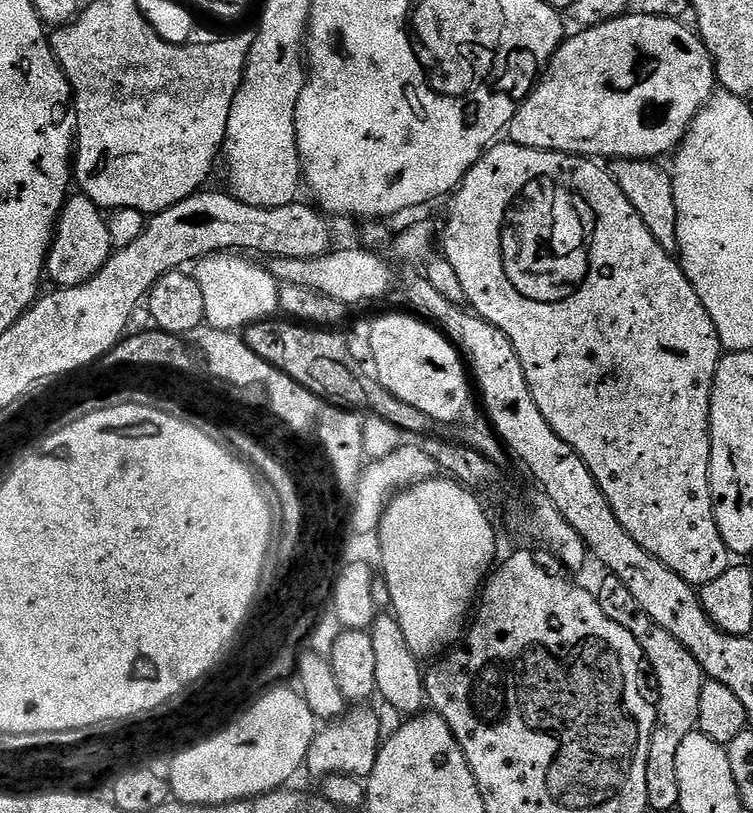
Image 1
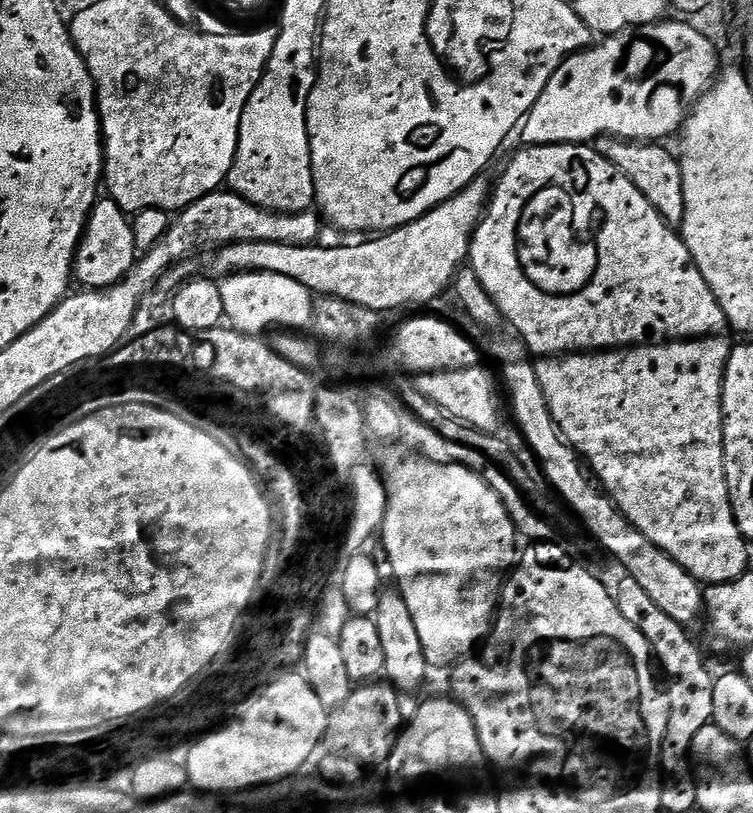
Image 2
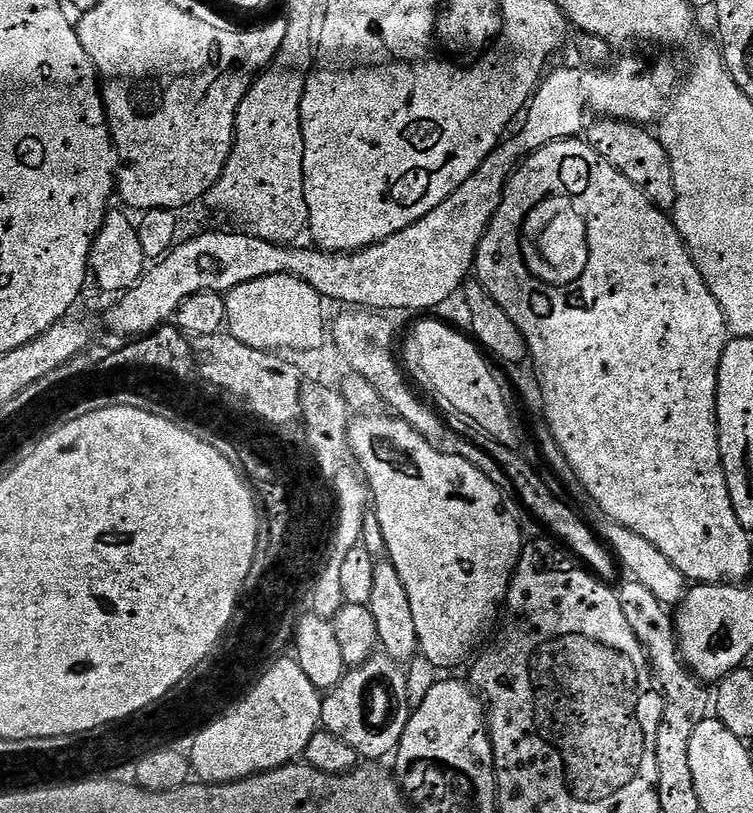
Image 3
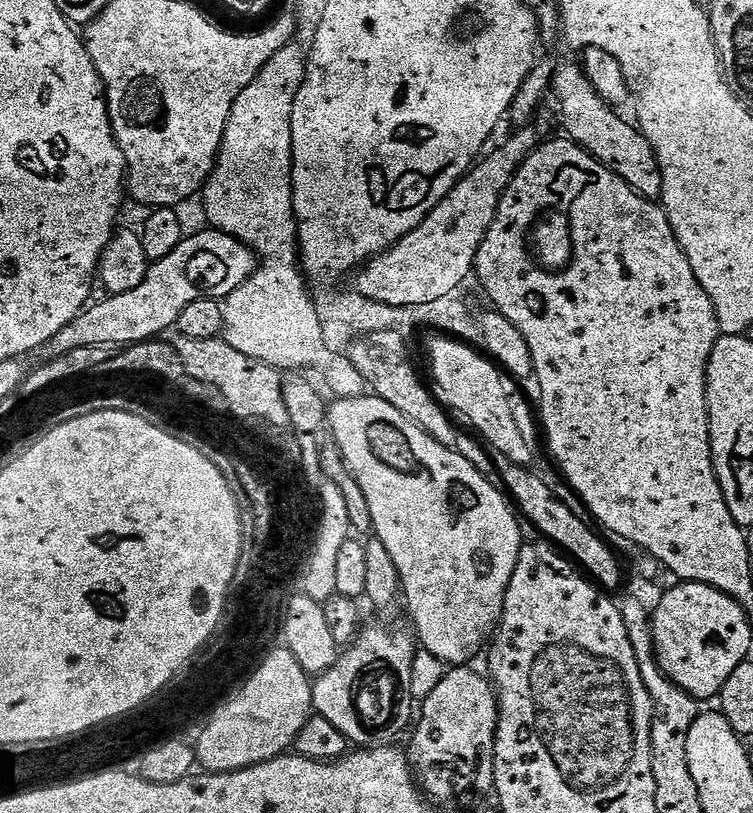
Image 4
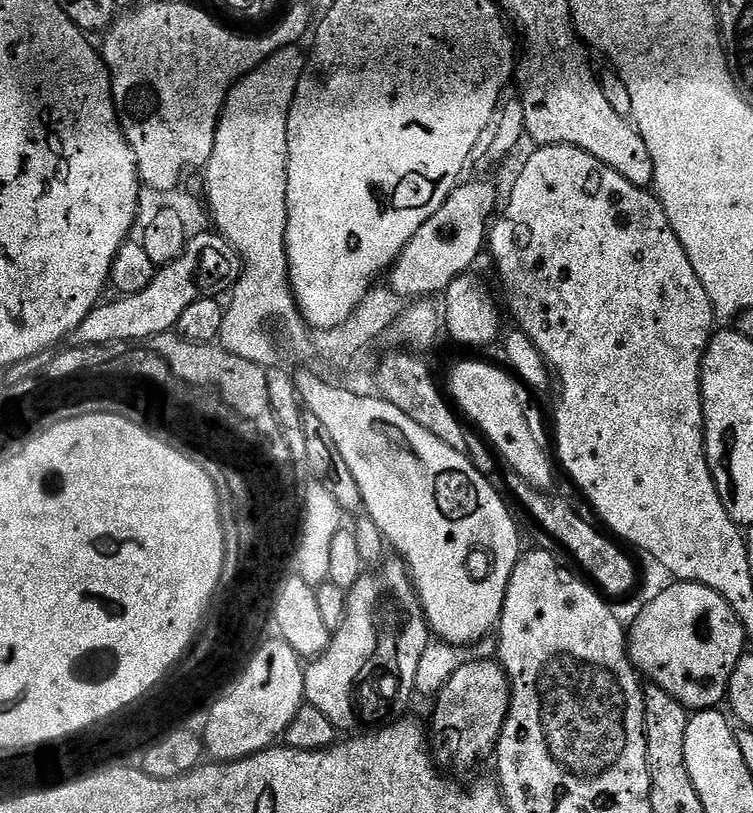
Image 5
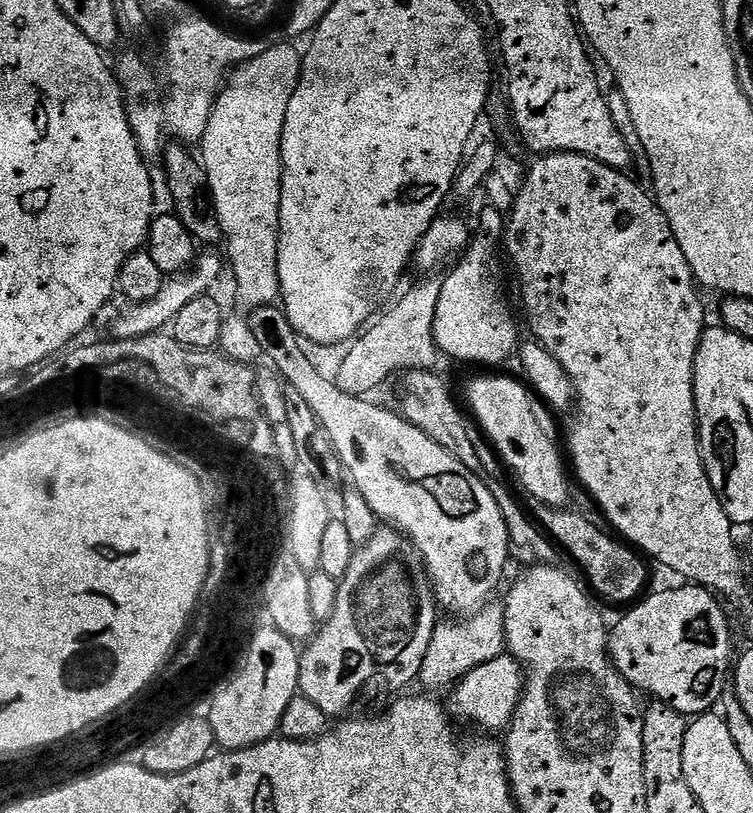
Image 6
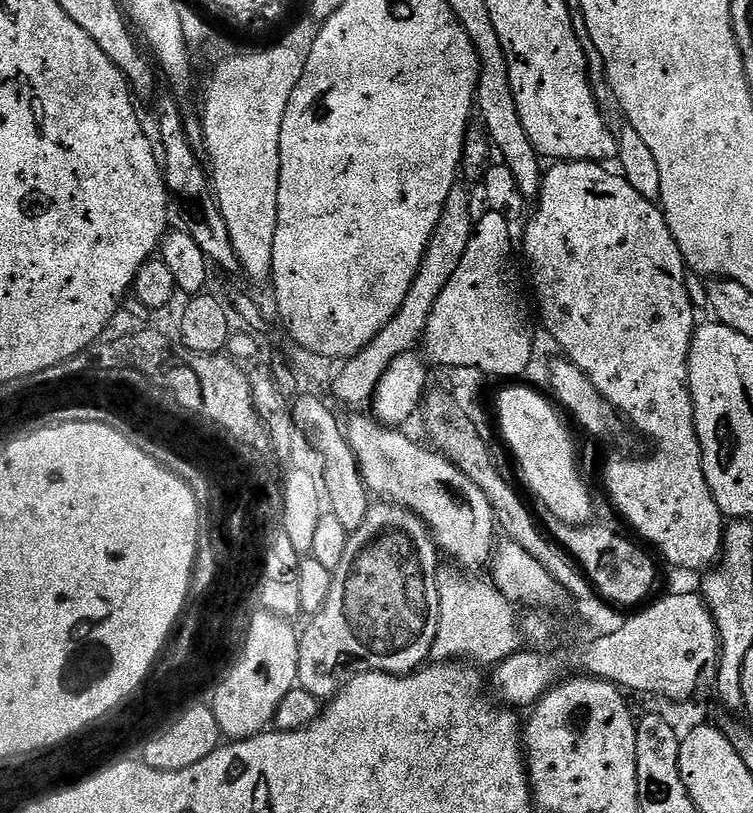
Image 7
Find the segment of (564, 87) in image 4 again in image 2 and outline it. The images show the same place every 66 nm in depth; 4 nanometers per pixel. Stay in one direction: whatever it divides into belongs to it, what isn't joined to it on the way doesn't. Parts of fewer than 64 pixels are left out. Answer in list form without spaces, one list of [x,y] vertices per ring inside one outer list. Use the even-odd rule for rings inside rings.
[[[601,136],[595,141],[595,150],[598,154],[610,161],[614,167],[648,199],[650,206],[658,210],[658,214],[665,222],[673,226],[683,225],[684,222],[684,191],[682,190],[682,170],[679,159],[664,149],[660,142],[637,142],[635,140],[620,140],[616,136]]]

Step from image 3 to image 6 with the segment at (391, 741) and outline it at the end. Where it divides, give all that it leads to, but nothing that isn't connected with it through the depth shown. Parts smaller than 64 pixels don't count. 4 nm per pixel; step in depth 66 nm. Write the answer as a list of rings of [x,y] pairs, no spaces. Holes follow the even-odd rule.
[[[377,527],[370,542],[357,547],[354,558],[350,558],[350,570],[339,581],[337,605],[329,620],[319,625],[308,646],[312,648],[300,652],[299,691],[318,702],[329,718],[340,718],[347,713],[344,711],[351,706],[360,688],[379,676],[396,688],[406,687],[422,670],[422,660],[438,623],[436,610],[438,603],[429,576],[411,540],[394,527]]]

